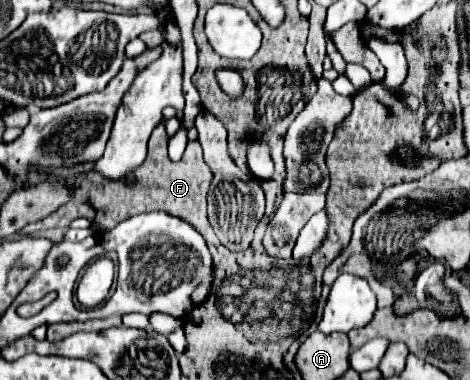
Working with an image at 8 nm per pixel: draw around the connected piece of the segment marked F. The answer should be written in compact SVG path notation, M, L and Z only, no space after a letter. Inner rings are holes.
M159 123L159 127L155 127L153 137L149 141L147 159L131 173L131 183L115 183L111 179L103 179L103 175L99 175L93 169L77 175L75 179L67 179L65 183L71 183L71 189L73 189L71 201L65 203L63 207L59 207L59 211L53 211L47 219L39 221L35 225L35 231L51 229L51 227L69 227L71 221L77 217L87 217L93 225L97 225L101 229L111 229L117 223L121 223L123 219L129 219L137 213L163 209L163 211L183 217L185 221L195 225L195 229L207 239L207 245L213 255L213 263L217 265L219 271L229 265L229 259L233 263L233 253L215 237L215 233L209 225L209 219L207 219L207 193L209 193L209 185L211 185L211 169L203 161L201 145L197 141L191 141L185 149L183 159L177 163L171 161L167 157L167 133L165 133L163 123Z

